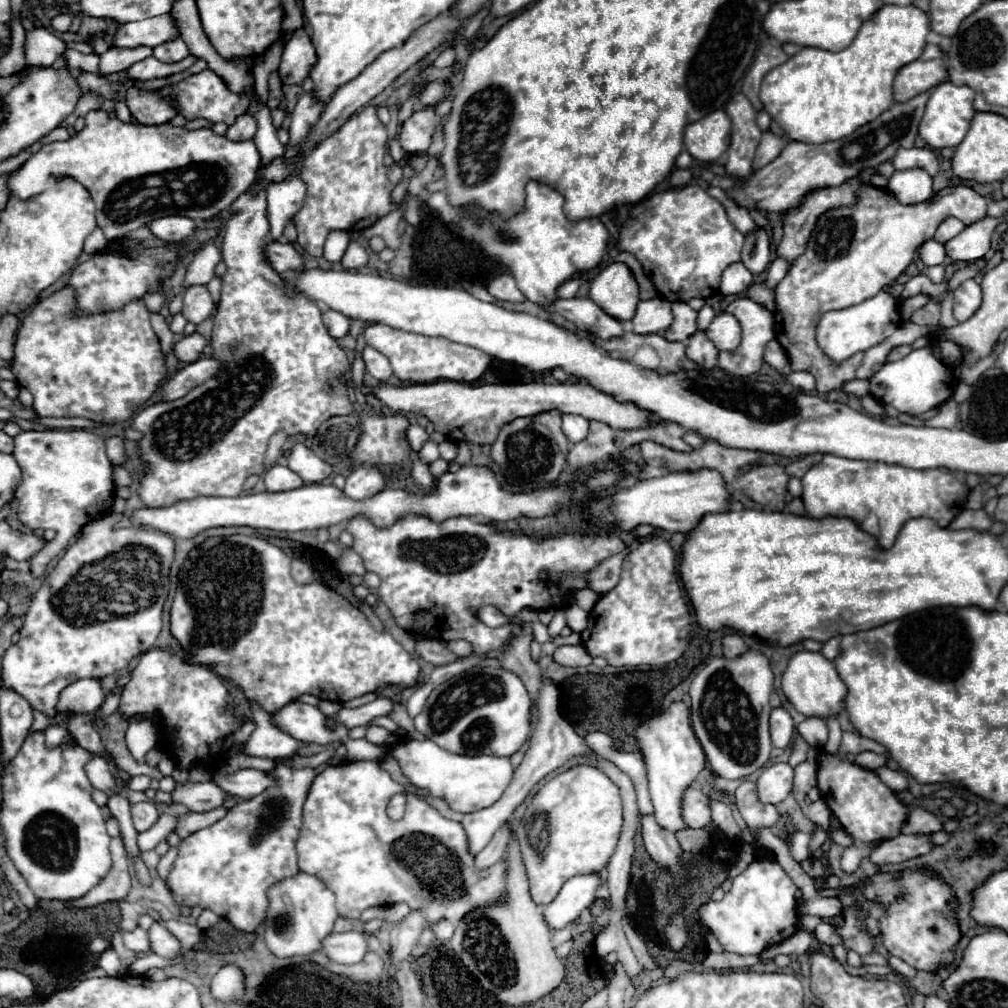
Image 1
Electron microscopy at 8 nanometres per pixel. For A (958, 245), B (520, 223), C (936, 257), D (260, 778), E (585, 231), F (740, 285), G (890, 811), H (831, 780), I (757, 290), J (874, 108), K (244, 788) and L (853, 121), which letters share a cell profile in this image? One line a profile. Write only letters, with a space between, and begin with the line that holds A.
A
B E
C
D K
F
G H
I
J L

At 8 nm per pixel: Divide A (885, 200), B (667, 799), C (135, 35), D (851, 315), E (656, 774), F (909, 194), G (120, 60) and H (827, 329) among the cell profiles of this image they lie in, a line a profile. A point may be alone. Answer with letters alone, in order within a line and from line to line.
A
B E
C
D H
F
G

